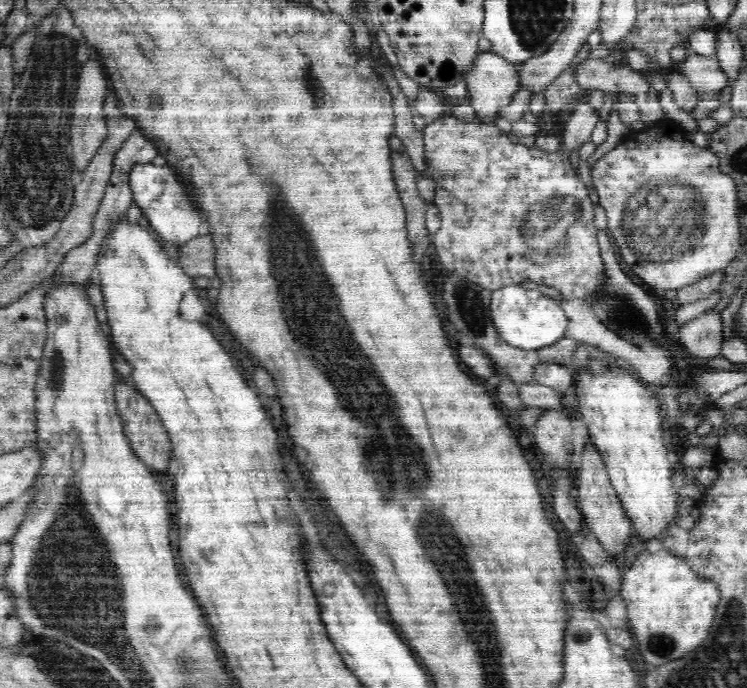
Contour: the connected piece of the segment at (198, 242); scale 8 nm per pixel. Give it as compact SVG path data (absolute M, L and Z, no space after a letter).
M199 234L179 246L177 262L191 277L212 278L216 272L214 254L214 242L210 236Z

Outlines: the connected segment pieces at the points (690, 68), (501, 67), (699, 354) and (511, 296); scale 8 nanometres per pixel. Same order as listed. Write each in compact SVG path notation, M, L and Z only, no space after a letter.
M689 53L679 73L688 79L688 83L697 93L698 101L709 100L728 86L728 79L721 71L716 56L698 56Z
M490 50L479 52L473 67L465 72L463 80L468 87L468 95L470 95L468 103L475 109L477 119L482 122L490 122L490 120L498 118L500 108L504 108L512 102L512 96L516 94L516 90L520 90L518 68L519 64L508 62L505 58Z
M712 308L700 314L696 320L690 320L679 328L680 344L688 350L690 355L702 360L706 366L708 360L718 357L722 344L722 319L720 313L715 313Z
M522 284L491 291L489 313L499 338L524 351L549 347L564 337L568 326L560 301L540 293L539 290L524 288Z

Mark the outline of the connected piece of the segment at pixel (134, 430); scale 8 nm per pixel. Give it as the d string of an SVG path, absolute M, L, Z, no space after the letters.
M126 380L115 386L115 401L117 404L117 413L122 421L123 431L130 441L130 447L134 454L144 463L150 470L156 472L164 472L168 468L168 460L172 456L172 446L170 446L170 438L156 414L156 410L152 408L152 404L146 398L132 398L134 392L130 388L132 380Z

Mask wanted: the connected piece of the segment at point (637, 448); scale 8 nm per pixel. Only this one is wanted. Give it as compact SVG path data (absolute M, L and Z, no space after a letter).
M621 367L608 368L608 372L602 373L593 374L590 369L582 369L578 373L574 389L578 402L577 412L588 428L593 447L601 453L610 482L622 503L622 510L626 511L626 518L632 520L632 527L636 528L636 532L649 541L650 536L662 536L664 526L675 525L676 516L676 490L672 488L670 464L666 460L668 449L664 443L664 393L650 384L642 384L642 381Z

